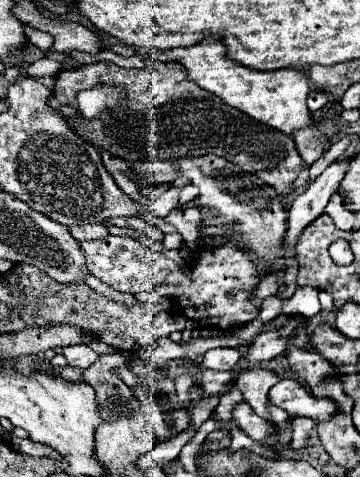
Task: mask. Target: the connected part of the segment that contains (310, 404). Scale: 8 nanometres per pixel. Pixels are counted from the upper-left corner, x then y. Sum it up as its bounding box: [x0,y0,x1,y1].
[269,380,335,424]

